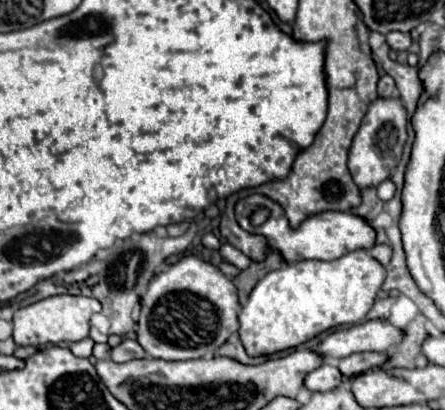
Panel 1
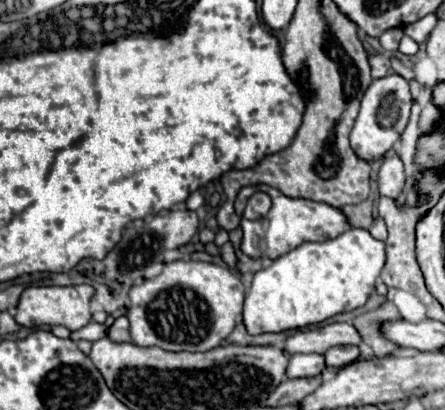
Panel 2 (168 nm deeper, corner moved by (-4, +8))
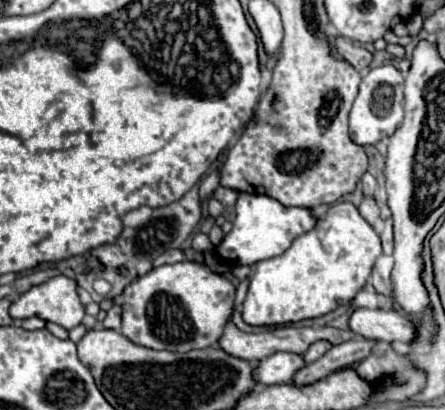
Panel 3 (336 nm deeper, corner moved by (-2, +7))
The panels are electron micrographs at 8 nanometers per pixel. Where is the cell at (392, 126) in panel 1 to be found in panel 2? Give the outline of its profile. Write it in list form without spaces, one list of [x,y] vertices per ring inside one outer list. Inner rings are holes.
[[[386,74],[382,78],[372,80],[372,84],[368,86],[368,90],[364,92],[364,96],[360,100],[360,112],[358,112],[358,118],[350,132],[352,150],[368,162],[372,162],[372,160],[384,156],[388,150],[392,150],[394,142],[400,140],[400,136],[408,124],[410,106],[412,106],[410,88],[408,88],[408,82],[400,74]]]

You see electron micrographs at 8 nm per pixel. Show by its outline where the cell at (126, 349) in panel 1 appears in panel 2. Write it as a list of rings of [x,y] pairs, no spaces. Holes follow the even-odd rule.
[[[120,316],[114,320],[114,324],[108,328],[108,336],[114,342],[130,342],[130,330],[128,330],[128,318]]]

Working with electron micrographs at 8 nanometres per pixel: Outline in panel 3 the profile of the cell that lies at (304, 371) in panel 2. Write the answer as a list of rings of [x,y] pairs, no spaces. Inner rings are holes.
[[[274,353],[266,361],[260,361],[254,369],[254,379],[262,385],[288,383],[296,371],[306,367],[302,355],[296,353]]]

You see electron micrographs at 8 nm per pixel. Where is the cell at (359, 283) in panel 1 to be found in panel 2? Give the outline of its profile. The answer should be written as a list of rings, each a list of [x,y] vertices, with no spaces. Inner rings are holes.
[[[348,228],[340,236],[330,238],[326,242],[304,242],[298,248],[290,250],[288,254],[276,258],[268,268],[256,272],[244,300],[244,324],[250,334],[284,332],[318,324],[334,314],[360,308],[374,292],[374,282],[384,266],[384,260],[386,260],[384,242],[372,238],[370,232],[364,228]]]

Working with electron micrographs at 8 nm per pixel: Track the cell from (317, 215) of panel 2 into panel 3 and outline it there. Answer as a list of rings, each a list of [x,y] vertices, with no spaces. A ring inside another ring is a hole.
[[[240,193],[236,207],[238,221],[234,221],[232,231],[224,235],[222,243],[216,247],[220,259],[232,265],[252,265],[276,255],[282,255],[296,237],[308,233],[316,225],[316,217],[306,207],[284,207],[268,195]]]

